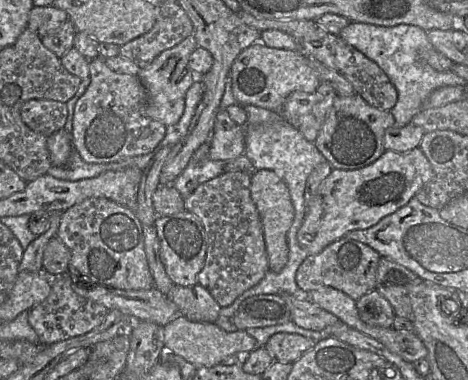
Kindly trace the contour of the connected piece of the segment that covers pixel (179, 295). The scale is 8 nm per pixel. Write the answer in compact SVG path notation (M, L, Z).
M175 285L166 294L181 311L182 317L192 322L215 324L221 307L201 285Z

